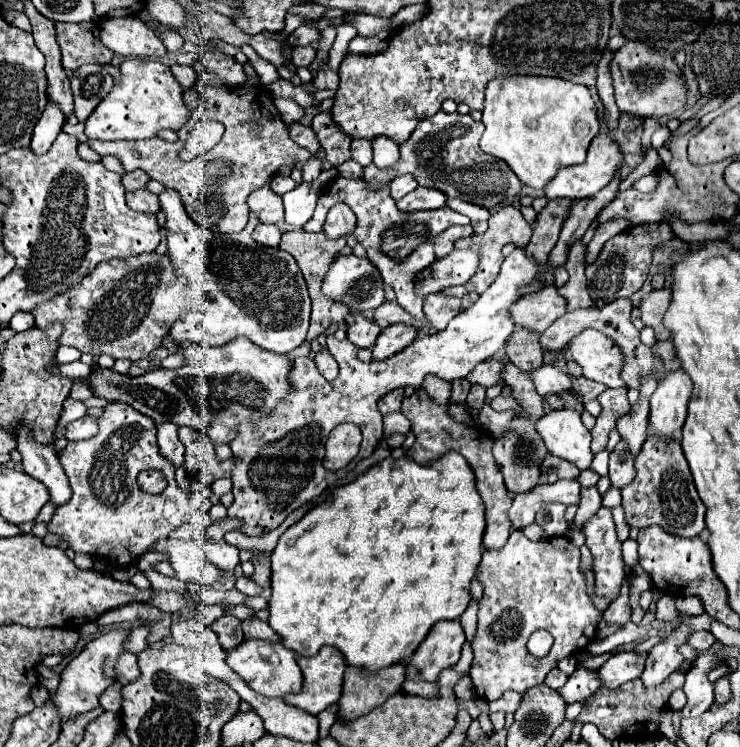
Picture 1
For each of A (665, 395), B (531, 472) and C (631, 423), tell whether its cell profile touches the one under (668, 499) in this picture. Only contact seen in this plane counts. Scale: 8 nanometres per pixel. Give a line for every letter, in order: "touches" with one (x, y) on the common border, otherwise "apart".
A: touches (662, 438)
B: apart
C: touches (643, 444)

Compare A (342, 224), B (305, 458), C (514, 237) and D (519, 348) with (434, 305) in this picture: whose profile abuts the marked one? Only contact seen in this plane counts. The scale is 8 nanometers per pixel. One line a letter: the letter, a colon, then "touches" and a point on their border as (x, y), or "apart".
A: apart
B: touches (450, 321)
C: touches (450, 295)
D: apart

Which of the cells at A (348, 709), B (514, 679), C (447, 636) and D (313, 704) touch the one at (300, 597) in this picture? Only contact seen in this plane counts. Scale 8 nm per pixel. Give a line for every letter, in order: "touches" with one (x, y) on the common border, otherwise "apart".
A: touches (378, 669)
B: touches (479, 562)
C: touches (429, 632)
D: touches (320, 649)

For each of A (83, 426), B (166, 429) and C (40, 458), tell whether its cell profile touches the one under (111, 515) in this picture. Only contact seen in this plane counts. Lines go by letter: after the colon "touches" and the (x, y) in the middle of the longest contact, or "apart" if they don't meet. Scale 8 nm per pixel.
A: touches (88, 437)
B: touches (159, 450)
C: touches (67, 479)

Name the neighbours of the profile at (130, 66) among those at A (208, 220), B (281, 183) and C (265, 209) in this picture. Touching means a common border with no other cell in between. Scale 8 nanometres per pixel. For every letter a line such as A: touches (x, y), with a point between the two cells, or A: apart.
A: touches (123, 139)
B: apart
C: apart

